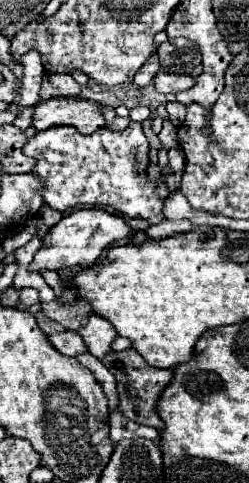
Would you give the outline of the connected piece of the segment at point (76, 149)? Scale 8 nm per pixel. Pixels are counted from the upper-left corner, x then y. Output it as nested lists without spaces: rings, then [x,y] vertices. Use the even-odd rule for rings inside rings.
[[[129,123],[129,127],[119,133],[101,129],[95,135],[81,135],[73,127],[51,127],[47,131],[37,133],[23,147],[23,153],[37,161],[37,165],[31,173],[41,179],[43,201],[49,207],[63,213],[77,205],[109,205],[125,217],[143,219],[143,221],[149,221],[149,225],[157,225],[157,223],[165,221],[165,215],[163,215],[163,201],[157,195],[159,183],[153,183],[147,179],[147,167],[151,163],[149,151],[151,151],[151,147],[147,143],[141,123]]]

